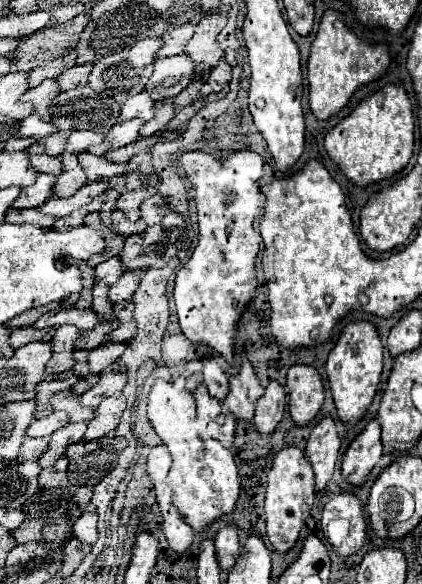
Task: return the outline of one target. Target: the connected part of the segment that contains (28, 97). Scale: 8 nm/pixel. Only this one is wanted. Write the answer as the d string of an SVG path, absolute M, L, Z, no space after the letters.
M45 79L41 85L37 85L37 87L33 87L33 89L29 89L27 93L23 93L21 97L21 101L25 101L25 103L31 103L33 107L35 107L35 111L43 117L43 121L47 121L49 119L49 105L51 105L51 101L53 101L53 97L59 93L59 89L57 89L57 83L55 83L55 79Z

